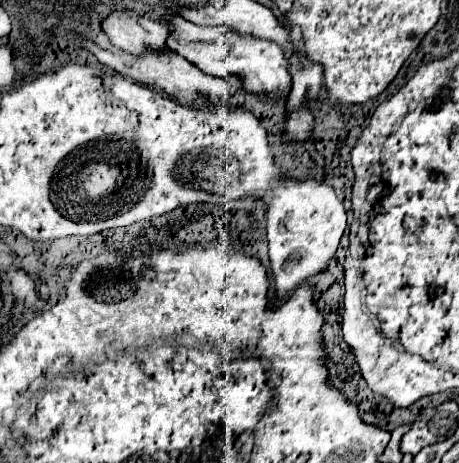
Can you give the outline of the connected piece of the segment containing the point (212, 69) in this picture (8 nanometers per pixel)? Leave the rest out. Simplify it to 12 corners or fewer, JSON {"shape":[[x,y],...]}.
{"shape":[[172,17],[168,47],[248,93],[288,97],[276,43]]}

